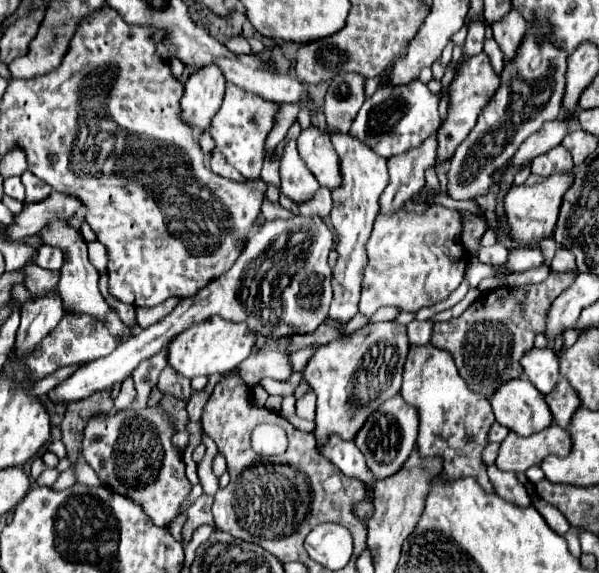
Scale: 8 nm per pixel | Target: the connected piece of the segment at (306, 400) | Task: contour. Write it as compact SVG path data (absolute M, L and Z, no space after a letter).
M308 391L296 401L296 415L308 421L314 421L314 411L316 411L316 397L314 391Z

